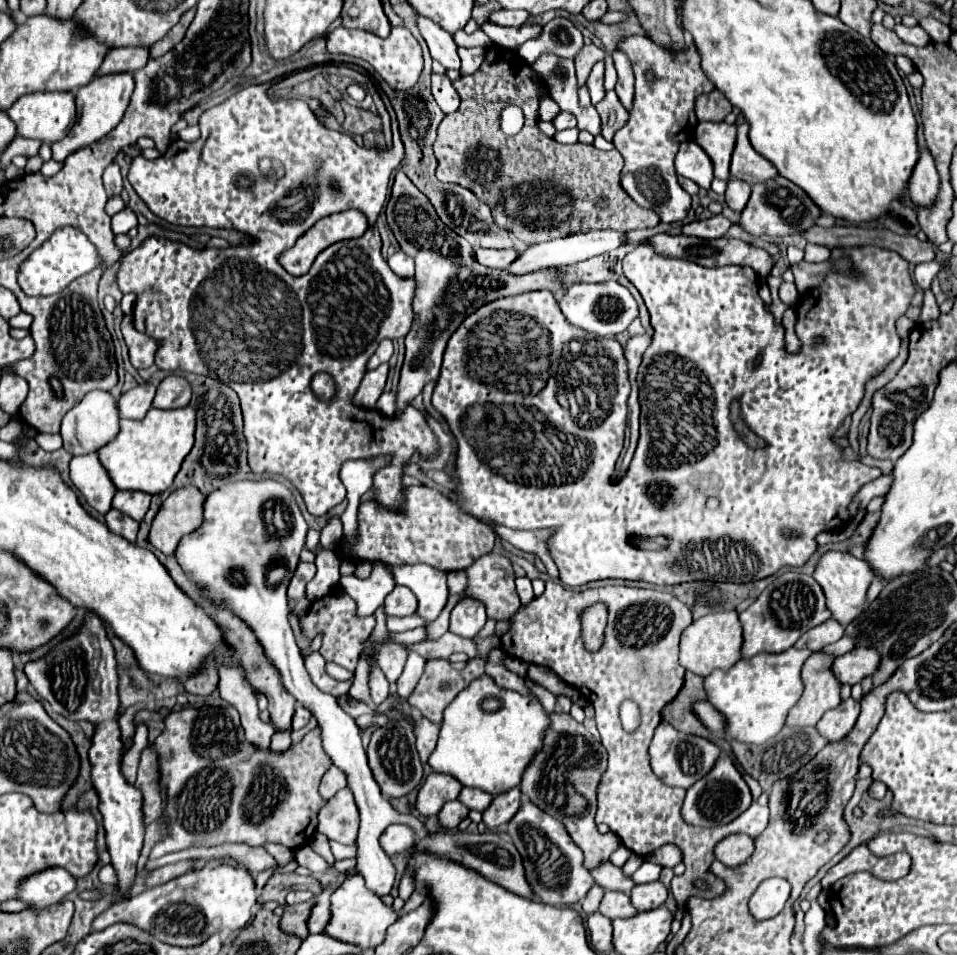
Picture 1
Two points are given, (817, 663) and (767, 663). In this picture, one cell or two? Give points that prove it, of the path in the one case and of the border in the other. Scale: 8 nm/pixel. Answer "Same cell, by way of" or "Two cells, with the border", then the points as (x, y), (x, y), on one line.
Two cells, with the border (785, 727), (789, 711), (798, 703), (802, 695), (803, 682), (801, 681), (801, 671), (806, 660), (808, 660), (813, 652)

